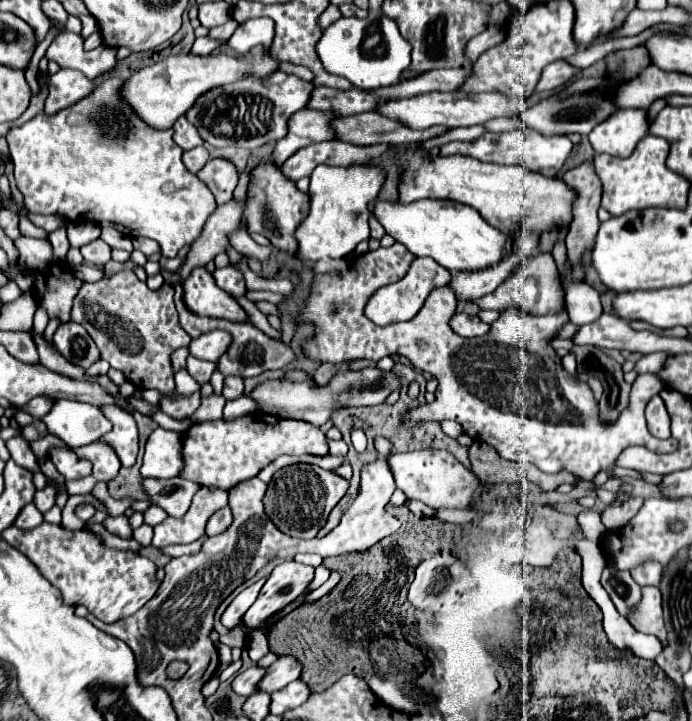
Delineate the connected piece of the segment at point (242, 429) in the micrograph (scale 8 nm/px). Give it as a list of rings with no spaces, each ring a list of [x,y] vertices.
[[[254,412],[236,420],[214,420],[210,424],[194,424],[184,440],[184,462],[186,466],[182,468],[180,476],[198,482],[200,486],[210,486],[210,488],[224,488],[230,490],[234,484],[244,482],[248,478],[254,478],[264,466],[268,466],[274,458],[278,458],[280,454],[318,454],[324,456],[328,452],[328,444],[326,444],[326,436],[312,424],[302,422],[302,420],[284,420],[278,416],[268,416],[264,412]]]

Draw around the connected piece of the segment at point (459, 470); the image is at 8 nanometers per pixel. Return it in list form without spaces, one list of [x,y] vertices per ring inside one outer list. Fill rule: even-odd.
[[[444,450],[392,454],[388,456],[388,466],[398,490],[402,490],[410,500],[420,500],[432,508],[468,508],[474,496],[480,492],[474,474]]]

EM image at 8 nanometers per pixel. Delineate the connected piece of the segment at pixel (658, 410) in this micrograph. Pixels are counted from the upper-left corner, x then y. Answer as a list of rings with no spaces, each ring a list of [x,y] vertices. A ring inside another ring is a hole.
[[[660,396],[650,398],[646,406],[646,422],[648,430],[656,438],[670,438],[670,416]]]

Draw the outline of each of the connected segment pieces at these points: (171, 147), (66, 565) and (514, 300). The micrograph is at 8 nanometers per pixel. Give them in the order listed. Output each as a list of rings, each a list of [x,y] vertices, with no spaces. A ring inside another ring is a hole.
[[[118,78],[104,80],[78,104],[64,108],[54,116],[40,112],[24,126],[12,128],[6,134],[6,140],[16,184],[24,196],[24,206],[32,214],[62,214],[72,222],[84,218],[90,222],[94,220],[100,226],[114,226],[128,238],[144,236],[156,240],[162,248],[162,256],[174,258],[180,248],[190,246],[202,234],[206,218],[216,210],[216,200],[206,184],[182,164],[182,148],[172,140],[174,130],[152,130],[138,122],[134,112],[120,100],[120,86],[122,80]]]
[[[44,522],[32,530],[10,526],[2,532],[2,540],[20,550],[40,570],[40,574],[60,590],[64,604],[84,604],[88,612],[92,612],[102,622],[116,622],[134,614],[158,590],[158,582],[154,580],[154,562],[140,556],[138,552],[110,550],[96,534],[88,530],[72,532],[64,526]]]
[[[540,254],[528,264],[524,264],[514,276],[504,280],[492,294],[482,296],[482,300],[476,300],[476,304],[482,310],[496,310],[504,312],[508,308],[522,310],[532,316],[544,316],[544,314],[556,314],[564,306],[564,292],[560,288],[560,278],[558,278],[558,268],[552,258],[552,254]]]

